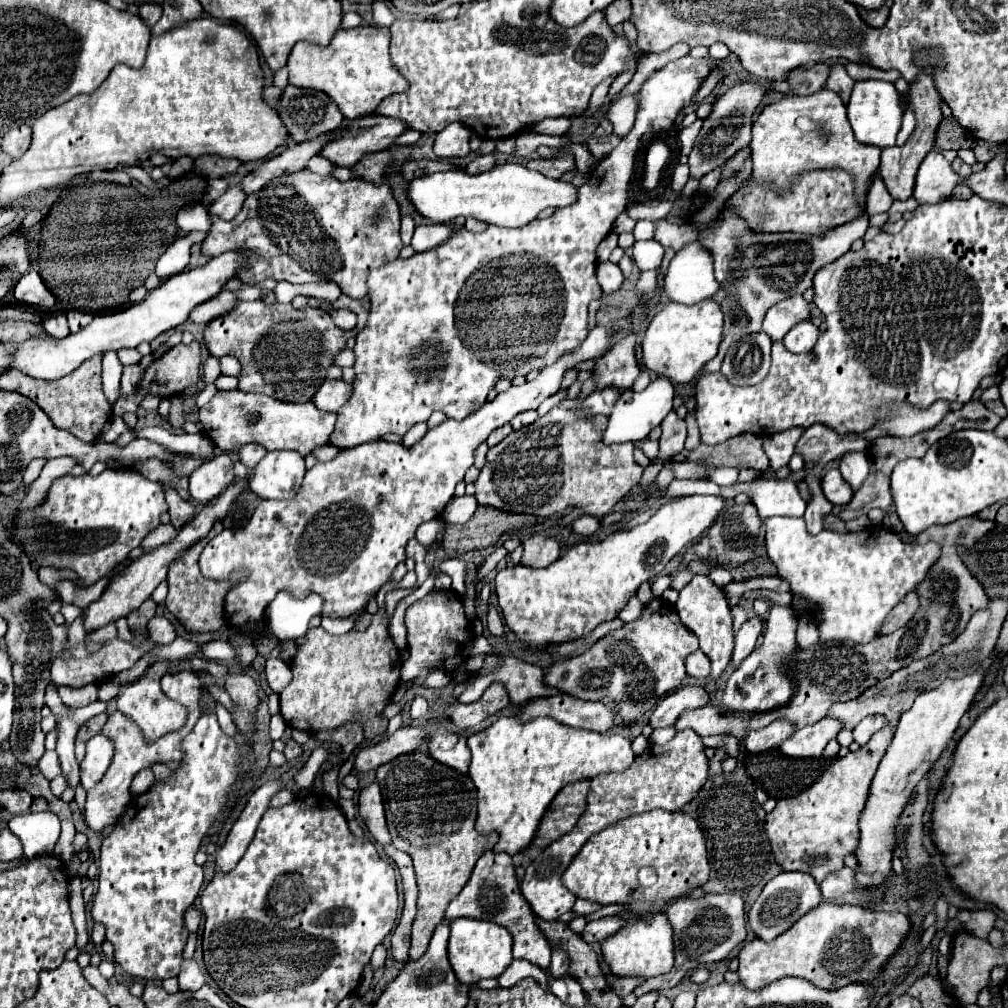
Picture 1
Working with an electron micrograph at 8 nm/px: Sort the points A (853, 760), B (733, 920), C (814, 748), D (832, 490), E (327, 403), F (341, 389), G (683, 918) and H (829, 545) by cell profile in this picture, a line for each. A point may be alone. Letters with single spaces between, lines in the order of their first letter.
A
B G
C
D
E F
H

